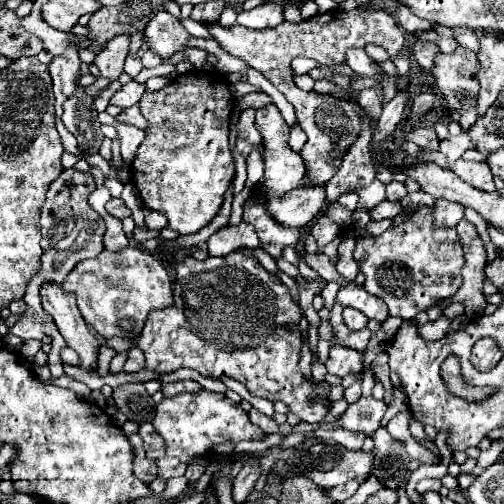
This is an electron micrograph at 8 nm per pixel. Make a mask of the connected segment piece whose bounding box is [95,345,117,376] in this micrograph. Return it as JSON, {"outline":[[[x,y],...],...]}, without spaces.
{"outline":[[[102,345],[99,350],[98,355],[98,367],[96,368],[96,373],[100,376],[105,376],[109,373],[109,365],[113,357],[117,352],[105,345]]]}

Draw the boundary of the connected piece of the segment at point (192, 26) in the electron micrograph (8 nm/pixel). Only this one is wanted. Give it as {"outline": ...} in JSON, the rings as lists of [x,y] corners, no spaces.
{"outline":[[[180,19],[180,21],[182,21],[182,25],[188,29],[190,35],[202,37],[202,39],[210,39],[210,33],[208,33],[208,29],[206,29],[204,25],[200,25],[200,23],[192,21],[192,19]]]}

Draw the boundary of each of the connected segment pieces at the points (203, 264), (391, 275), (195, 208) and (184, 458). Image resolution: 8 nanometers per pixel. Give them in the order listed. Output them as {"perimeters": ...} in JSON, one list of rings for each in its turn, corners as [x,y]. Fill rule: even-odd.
{"perimeters":[[[[236,251],[224,257],[208,257],[206,261],[186,257],[176,265],[174,303],[166,309],[148,313],[144,329],[136,339],[136,347],[144,351],[148,369],[154,369],[158,373],[172,373],[180,367],[188,367],[212,379],[228,375],[244,383],[252,395],[266,397],[270,401],[282,401],[302,421],[320,423],[330,411],[330,405],[310,403],[310,399],[312,397],[328,399],[330,385],[318,381],[310,383],[298,367],[302,339],[300,333],[292,329],[292,325],[298,325],[302,317],[304,317],[302,309],[292,299],[288,287],[276,275],[268,273],[256,259],[244,257],[242,253]]],[[[430,207],[416,209],[404,223],[388,227],[380,237],[356,237],[352,257],[366,277],[364,289],[380,297],[388,305],[390,315],[404,321],[430,309],[436,301],[452,297],[462,285],[460,271],[464,267],[464,253],[456,229],[434,227]]],[[[208,71],[176,77],[158,93],[144,93],[142,115],[158,121],[148,127],[146,139],[132,161],[132,183],[144,207],[160,211],[180,235],[206,227],[220,211],[224,193],[234,179],[234,159],[228,151],[228,117],[234,95],[226,81]]],[[[206,389],[198,393],[180,393],[174,397],[164,397],[156,405],[152,425],[162,435],[166,443],[166,453],[178,457],[182,463],[194,461],[194,457],[204,455],[216,443],[258,441],[264,437],[264,433],[250,423],[248,413],[242,409],[240,403],[234,403],[222,393],[210,393]]]]}

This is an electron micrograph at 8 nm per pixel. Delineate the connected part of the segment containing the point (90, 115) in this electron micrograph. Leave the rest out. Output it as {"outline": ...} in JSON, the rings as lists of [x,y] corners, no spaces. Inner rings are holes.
{"outline":[[[82,73],[76,77],[76,91],[66,99],[62,121],[64,127],[78,139],[78,147],[84,153],[96,153],[102,145],[102,131],[98,121],[98,111],[94,109],[94,97],[78,85]]]}

